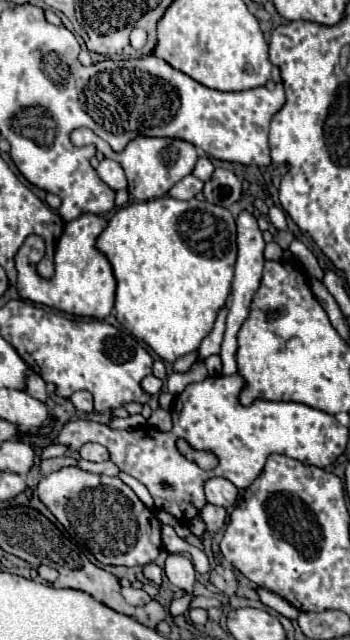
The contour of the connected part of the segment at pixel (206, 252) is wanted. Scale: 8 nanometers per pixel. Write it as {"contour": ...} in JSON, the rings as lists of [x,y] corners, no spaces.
{"contour":[[[170,196],[128,204],[118,208],[110,218],[108,228],[100,234],[96,248],[106,254],[114,268],[116,288],[116,320],[134,336],[142,338],[162,360],[176,362],[178,358],[198,350],[200,342],[212,332],[216,312],[226,306],[236,264],[236,224],[228,208],[192,200],[174,200]]]}

